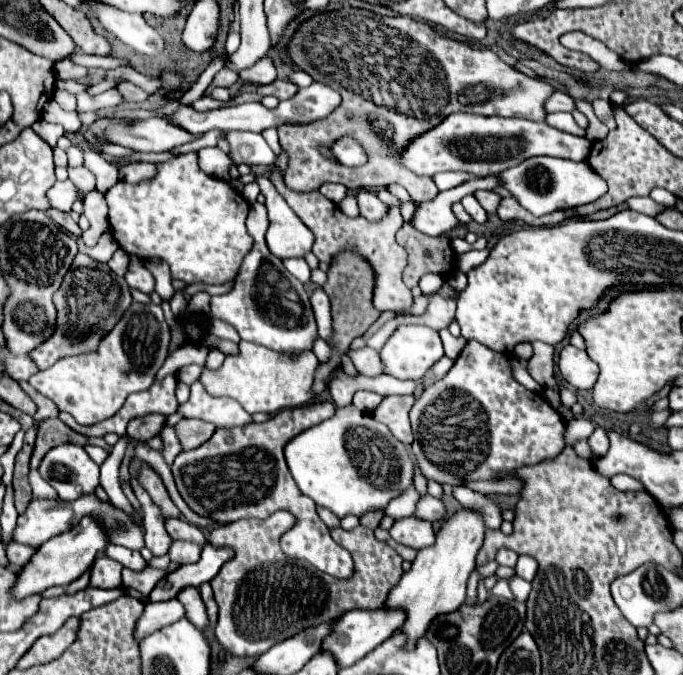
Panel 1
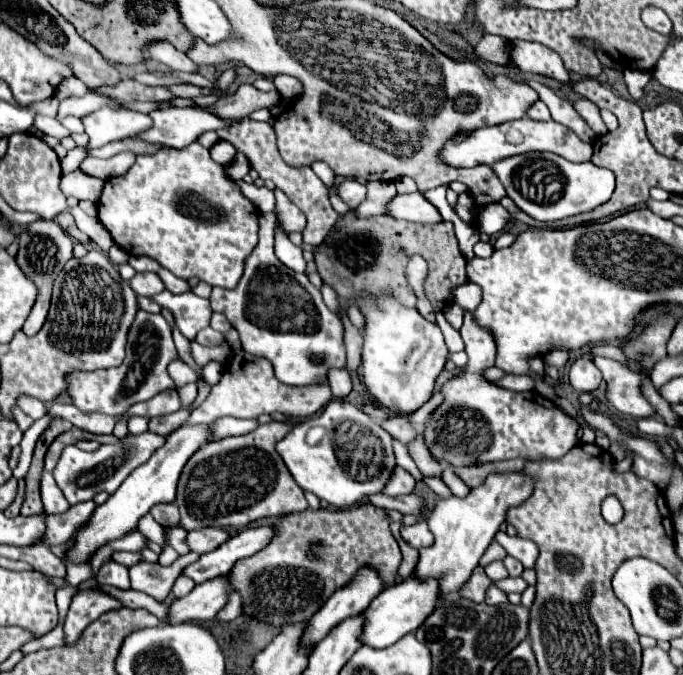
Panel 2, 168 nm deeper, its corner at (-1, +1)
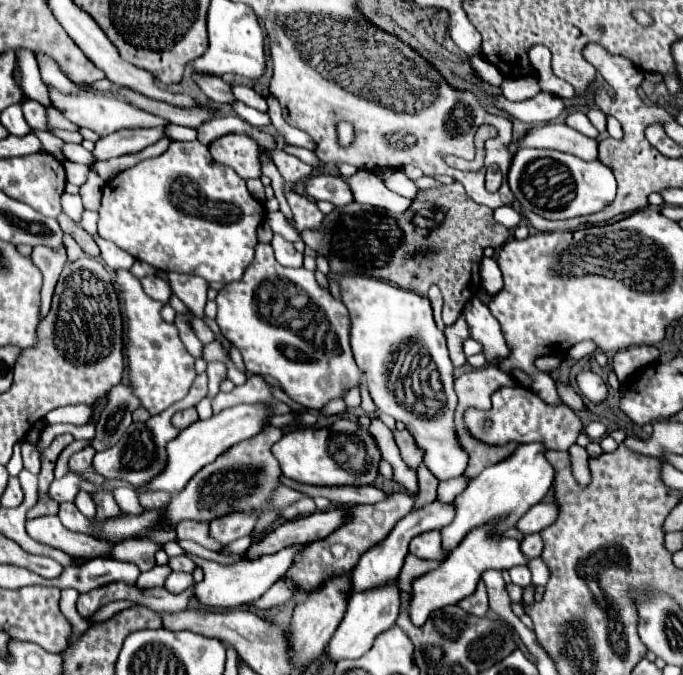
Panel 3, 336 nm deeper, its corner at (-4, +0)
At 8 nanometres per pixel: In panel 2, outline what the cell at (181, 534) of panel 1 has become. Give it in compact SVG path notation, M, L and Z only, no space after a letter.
M175 503L155 505L155 507L151 507L149 513L151 513L153 519L155 519L159 525L163 525L163 527L167 527L167 525L177 525L177 523L179 523L179 509L177 509Z

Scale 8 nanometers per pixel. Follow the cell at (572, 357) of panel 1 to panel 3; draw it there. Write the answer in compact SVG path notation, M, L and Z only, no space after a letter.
M584 370L576 376L576 382L578 382L580 394L584 398L588 398L590 402L602 402L606 398L608 386L606 386L606 382L602 380L600 374L596 374L592 370Z

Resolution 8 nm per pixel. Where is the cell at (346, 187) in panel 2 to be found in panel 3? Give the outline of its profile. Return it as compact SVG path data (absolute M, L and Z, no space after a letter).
M326 174L312 176L306 182L306 194L312 196L314 200L328 200L334 206L346 206L354 202L348 182L342 180L340 176L326 176Z

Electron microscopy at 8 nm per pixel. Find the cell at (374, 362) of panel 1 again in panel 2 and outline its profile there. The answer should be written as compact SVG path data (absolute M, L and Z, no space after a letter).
M323 283L323 287L321 287L321 293L323 293L323 299L325 299L327 307L329 307L329 309L333 309L333 311L337 313L337 309L339 309L339 301L337 301L337 293L335 293L335 291L331 291L331 287L329 287L327 283Z

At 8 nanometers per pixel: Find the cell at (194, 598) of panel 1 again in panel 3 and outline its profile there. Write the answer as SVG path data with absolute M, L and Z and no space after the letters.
M172 572L170 578L166 580L166 586L164 586L164 588L166 588L168 592L172 592L172 594L180 594L180 592L188 590L192 584L194 584L192 574L186 574L186 572Z

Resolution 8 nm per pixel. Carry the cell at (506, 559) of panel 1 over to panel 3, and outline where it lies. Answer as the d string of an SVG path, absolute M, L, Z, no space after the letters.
M514 566L508 572L510 572L510 578L512 578L514 584L524 586L524 588L530 584L530 570L528 570L528 566Z

